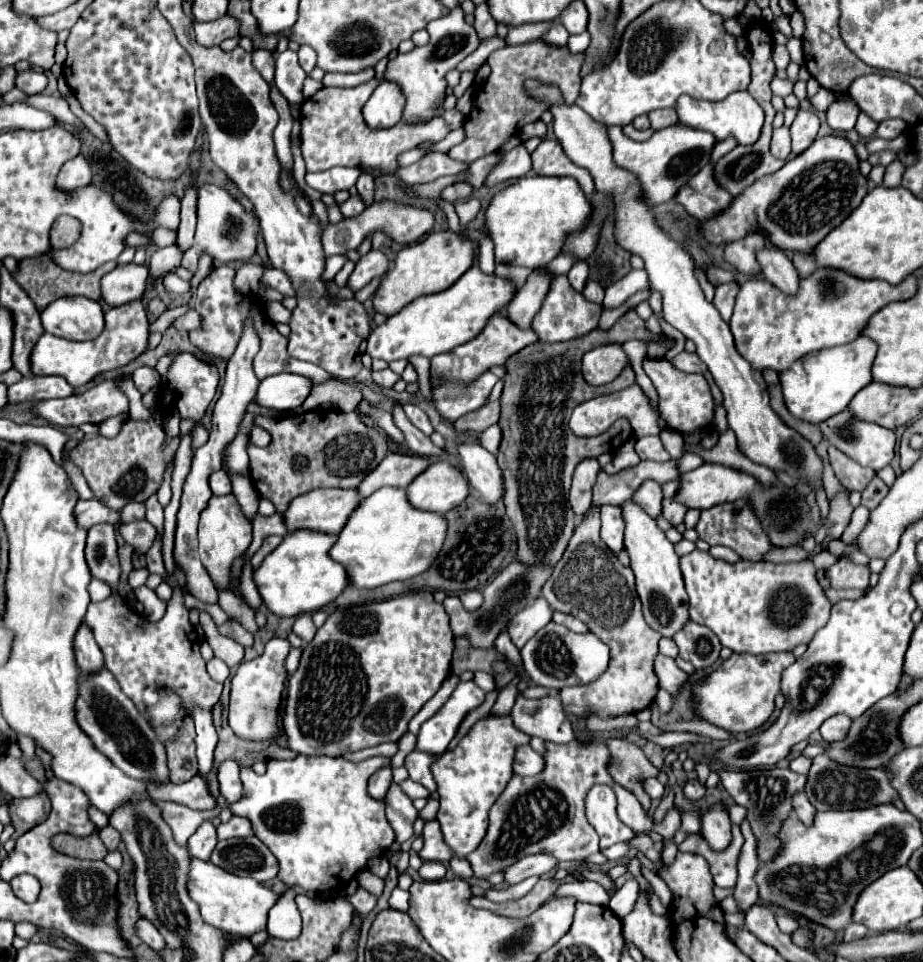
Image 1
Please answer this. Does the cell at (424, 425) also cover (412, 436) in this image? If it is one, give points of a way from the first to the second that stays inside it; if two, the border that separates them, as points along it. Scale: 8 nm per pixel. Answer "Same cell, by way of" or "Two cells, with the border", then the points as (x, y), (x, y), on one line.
Two cells, with the border (403, 404), (403, 410), (405, 411), (406, 417), (412, 422), (412, 425), (415, 425), (420, 431), (422, 431), (424, 435), (429, 436)

